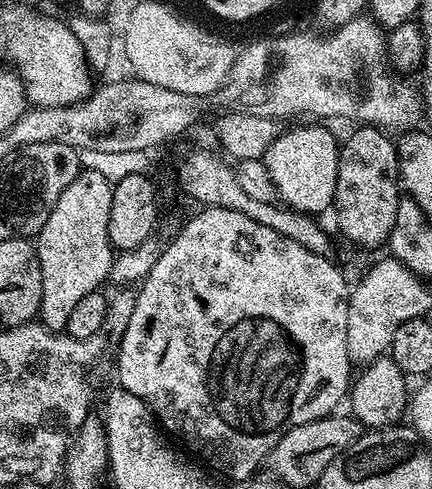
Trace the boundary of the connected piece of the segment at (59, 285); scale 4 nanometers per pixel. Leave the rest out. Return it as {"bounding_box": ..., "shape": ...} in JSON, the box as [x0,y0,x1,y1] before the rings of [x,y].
{"bounding_box":[34,170,114,332],"shape":[[[81,170],[62,190],[46,222],[34,237],[36,269],[40,271],[39,323],[50,332],[64,332],[70,310],[86,294],[97,291],[108,277],[114,249],[108,240],[108,218],[113,183],[101,174]]]}

